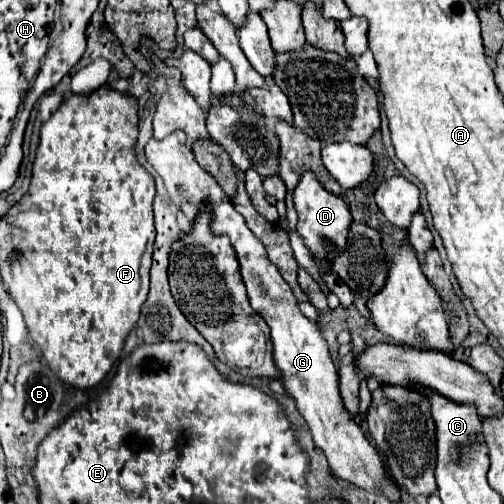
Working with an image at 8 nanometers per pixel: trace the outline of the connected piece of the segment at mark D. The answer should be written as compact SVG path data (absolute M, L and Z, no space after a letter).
M302 172L302 178L298 182L294 190L293 202L296 212L298 213L298 234L304 236L304 244L308 246L308 250L322 260L324 270L330 270L328 262L326 262L326 252L322 248L322 238L328 238L330 242L334 242L338 246L338 250L344 252L346 246L346 236L348 236L348 228L352 224L352 216L348 210L348 204L342 196L330 194L324 190L324 186L318 182L314 172Z

